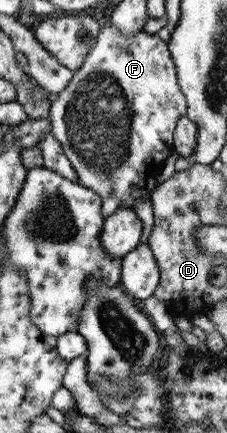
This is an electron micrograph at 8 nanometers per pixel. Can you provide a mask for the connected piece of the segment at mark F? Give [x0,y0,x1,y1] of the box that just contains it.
[48,22,186,208]

